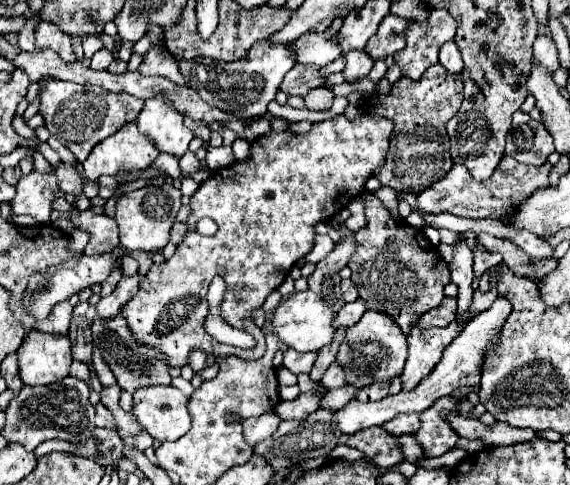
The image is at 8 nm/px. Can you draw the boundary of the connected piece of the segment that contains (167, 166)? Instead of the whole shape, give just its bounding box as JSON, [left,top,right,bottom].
[153,153,181,179]

